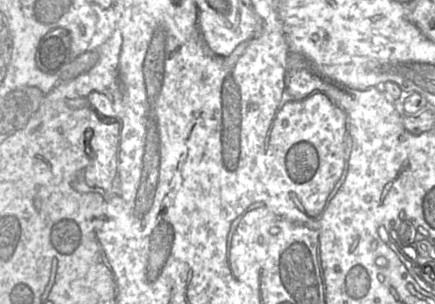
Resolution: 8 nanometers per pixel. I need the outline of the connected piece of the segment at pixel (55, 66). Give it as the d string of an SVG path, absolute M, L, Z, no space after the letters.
M65 28L49 31L38 44L37 67L48 74L59 75L74 58L71 57L71 36Z

